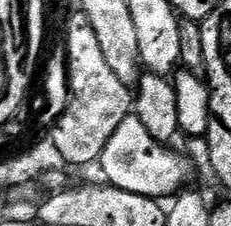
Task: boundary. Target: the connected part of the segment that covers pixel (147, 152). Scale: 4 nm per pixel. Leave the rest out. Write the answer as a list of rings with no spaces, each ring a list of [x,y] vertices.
[[[126,116],[124,122],[117,127],[116,133],[109,139],[108,145],[102,151],[98,166],[102,168],[105,181],[114,188],[140,194],[142,197],[152,197],[164,200],[164,197],[177,195],[184,187],[190,171],[189,161],[170,151],[167,145],[162,145],[152,138],[137,116]]]

